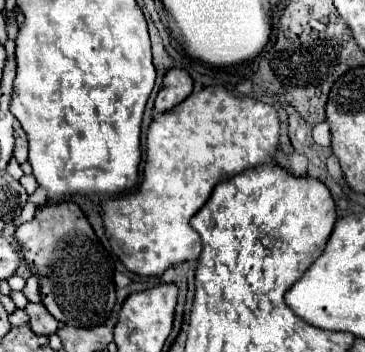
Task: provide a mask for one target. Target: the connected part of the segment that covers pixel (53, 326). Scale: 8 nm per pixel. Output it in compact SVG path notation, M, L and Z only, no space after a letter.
M29 302L27 304L27 312L29 312L29 326L39 336L51 336L51 334L55 334L63 326L59 320L55 320L47 312L47 308L41 302L37 302L37 304Z

